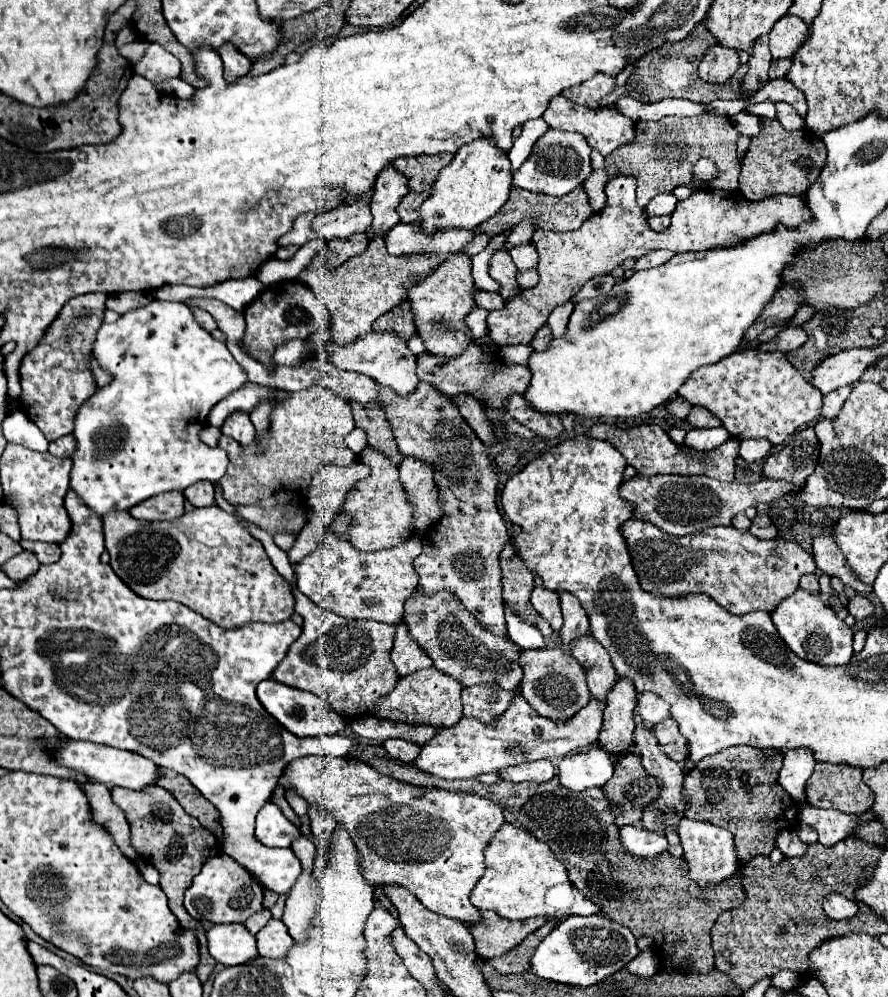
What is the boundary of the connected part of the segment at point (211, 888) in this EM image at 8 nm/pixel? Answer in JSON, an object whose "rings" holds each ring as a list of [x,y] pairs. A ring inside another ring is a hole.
{"rings":[[[225,854],[207,860],[201,874],[193,878],[191,888],[185,892],[185,910],[191,918],[199,922],[213,922],[213,924],[233,924],[245,922],[253,912],[263,906],[263,888],[243,870],[233,858]]]}

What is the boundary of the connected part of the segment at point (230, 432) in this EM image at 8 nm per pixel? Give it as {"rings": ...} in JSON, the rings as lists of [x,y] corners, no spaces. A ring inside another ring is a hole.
{"rings":[[[233,414],[225,422],[225,426],[221,428],[221,432],[225,436],[235,438],[239,442],[239,446],[243,446],[243,448],[251,446],[253,440],[255,440],[255,428],[251,426],[251,420],[249,420],[247,414]]]}

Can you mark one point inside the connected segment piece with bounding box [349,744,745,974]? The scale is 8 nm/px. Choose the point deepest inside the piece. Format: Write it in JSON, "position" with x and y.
{"position":[652,897]}

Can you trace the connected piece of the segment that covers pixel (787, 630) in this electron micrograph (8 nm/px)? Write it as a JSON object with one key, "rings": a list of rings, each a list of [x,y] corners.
{"rings":[[[799,588],[795,590],[795,594],[791,594],[791,598],[783,600],[771,612],[771,616],[779,630],[779,636],[799,658],[823,666],[847,666],[847,660],[851,660],[853,632],[819,596],[807,594]]]}

